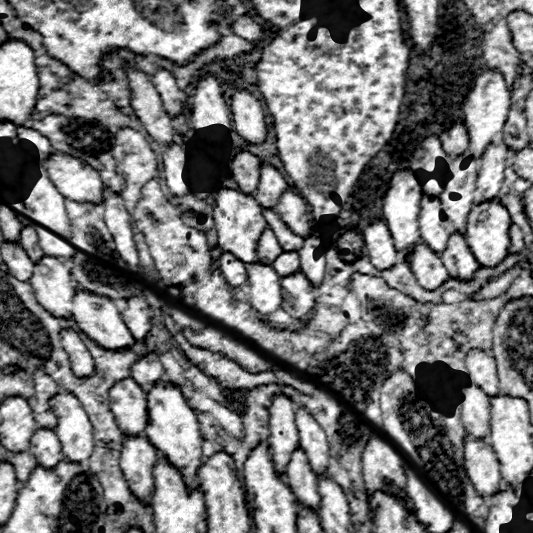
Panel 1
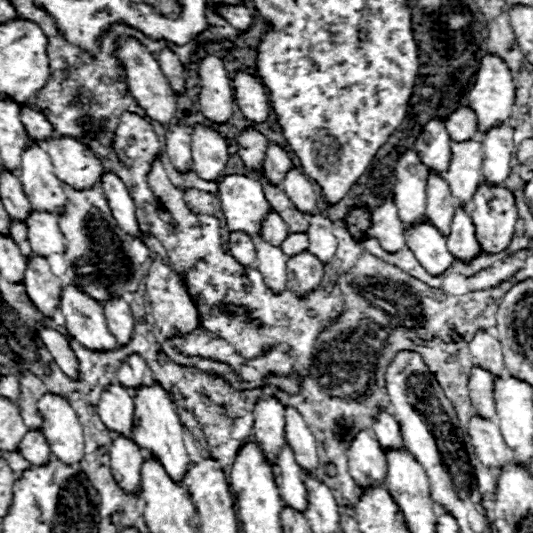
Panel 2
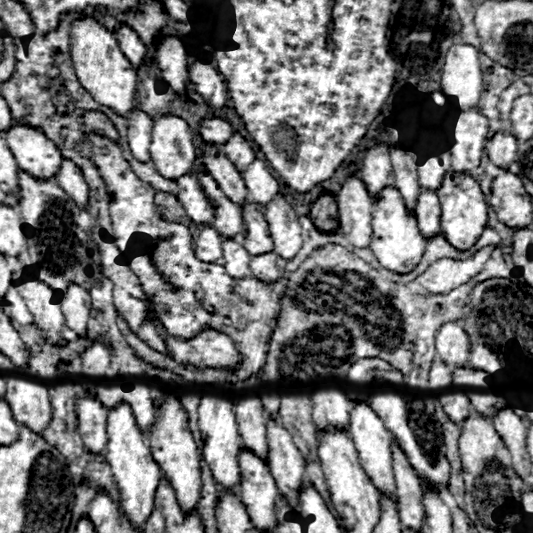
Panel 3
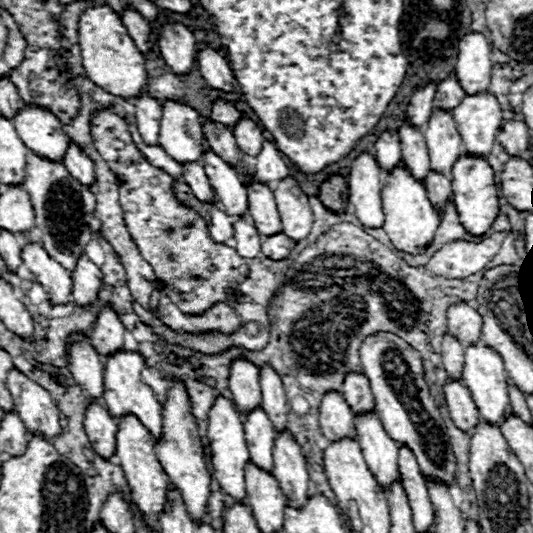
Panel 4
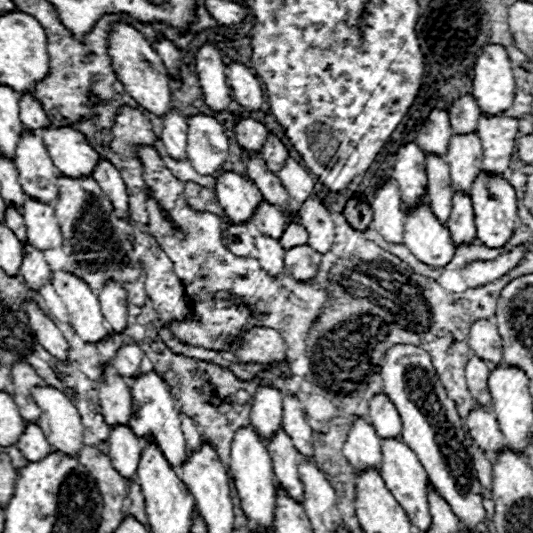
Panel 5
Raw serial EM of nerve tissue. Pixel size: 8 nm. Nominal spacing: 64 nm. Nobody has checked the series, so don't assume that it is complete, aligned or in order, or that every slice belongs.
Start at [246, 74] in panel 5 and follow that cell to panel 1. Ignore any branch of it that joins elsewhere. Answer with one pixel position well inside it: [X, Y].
[247, 115]

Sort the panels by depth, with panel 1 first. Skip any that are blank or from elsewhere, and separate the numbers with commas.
1, 2, 5, 3, 4

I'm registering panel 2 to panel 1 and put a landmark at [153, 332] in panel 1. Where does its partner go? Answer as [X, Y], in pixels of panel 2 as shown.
[141, 348]

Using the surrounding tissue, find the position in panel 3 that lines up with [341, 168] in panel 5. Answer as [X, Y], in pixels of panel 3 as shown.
[309, 178]

